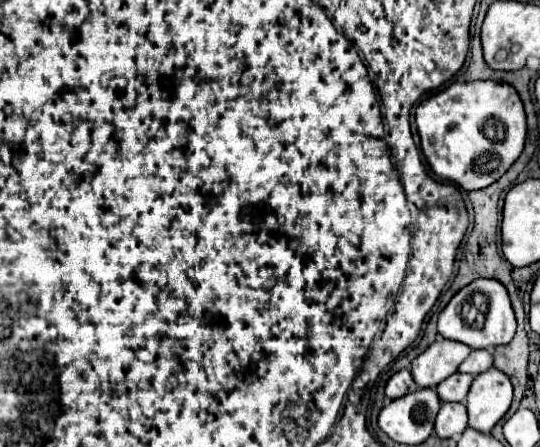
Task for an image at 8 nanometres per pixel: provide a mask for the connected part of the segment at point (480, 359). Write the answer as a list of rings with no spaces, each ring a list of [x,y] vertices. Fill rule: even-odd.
[[[474,349],[466,359],[464,363],[460,365],[458,371],[462,373],[470,373],[470,375],[480,375],[482,371],[490,369],[492,367],[492,353],[488,349]]]

